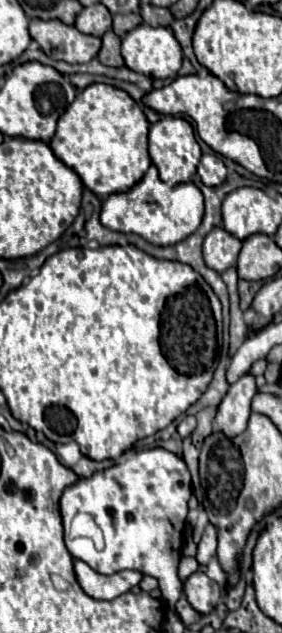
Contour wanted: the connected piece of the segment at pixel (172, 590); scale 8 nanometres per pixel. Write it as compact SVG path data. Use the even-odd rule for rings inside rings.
M163 448L141 450L131 460L99 470L89 478L79 478L75 484L63 490L59 508L65 538L73 516L79 512L93 514L105 536L103 552L77 552L77 546L73 546L77 542L69 538L67 546L75 558L85 560L99 574L137 570L141 574L155 576L159 580L163 600L167 606L175 606L181 596L177 564L181 558L185 518L189 512L187 502L191 494L191 474L183 458Z

